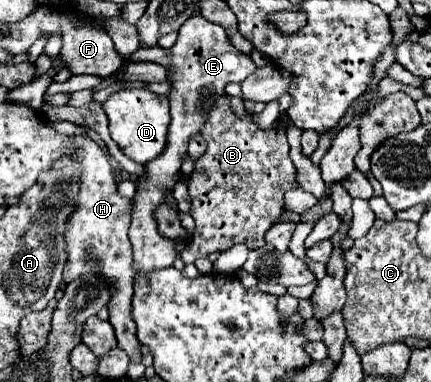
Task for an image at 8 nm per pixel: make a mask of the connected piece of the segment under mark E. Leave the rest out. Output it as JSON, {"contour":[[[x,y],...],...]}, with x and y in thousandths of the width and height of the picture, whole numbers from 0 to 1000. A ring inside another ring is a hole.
{"contour":[[[443,42],[415,79],[415,99],[397,126],[323,126],[304,157],[332,157],[332,162],[364,162],[378,178],[387,178],[397,220],[392,262],[397,262],[397,325],[387,351],[387,387],[350,424],[336,429],[336,450],[318,461],[318,497],[304,550],[304,597],[299,597],[299,628],[309,639],[309,670],[313,670],[313,702],[318,712],[350,712],[401,696],[401,681],[415,670],[411,639],[392,623],[378,623],[364,602],[360,576],[360,545],[387,524],[387,513],[401,503],[401,487],[415,476],[420,424],[434,403],[434,382],[443,356],[462,351],[471,325],[480,319],[480,283],[499,272],[499,262],[522,246],[522,225],[531,215],[559,215],[582,188],[592,188],[592,168],[578,141],[555,136],[536,105],[527,99],[522,79],[471,42]]]}

